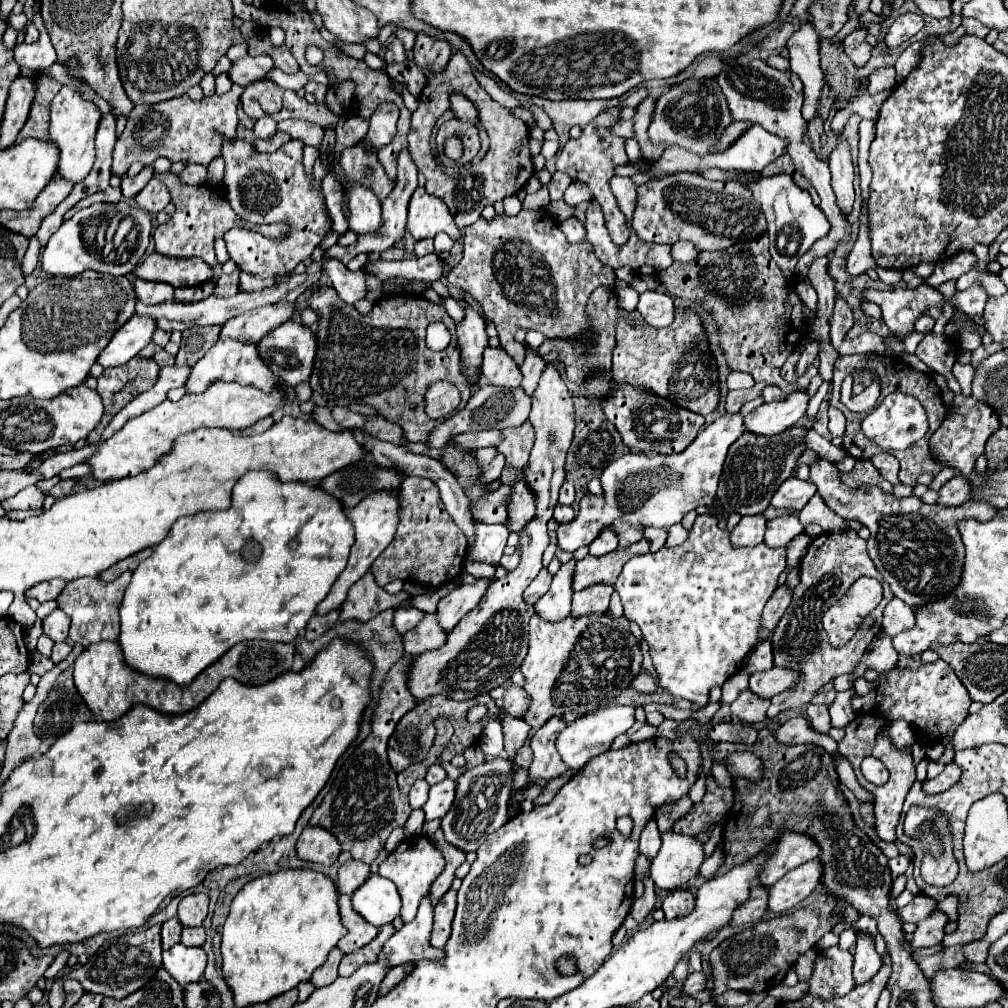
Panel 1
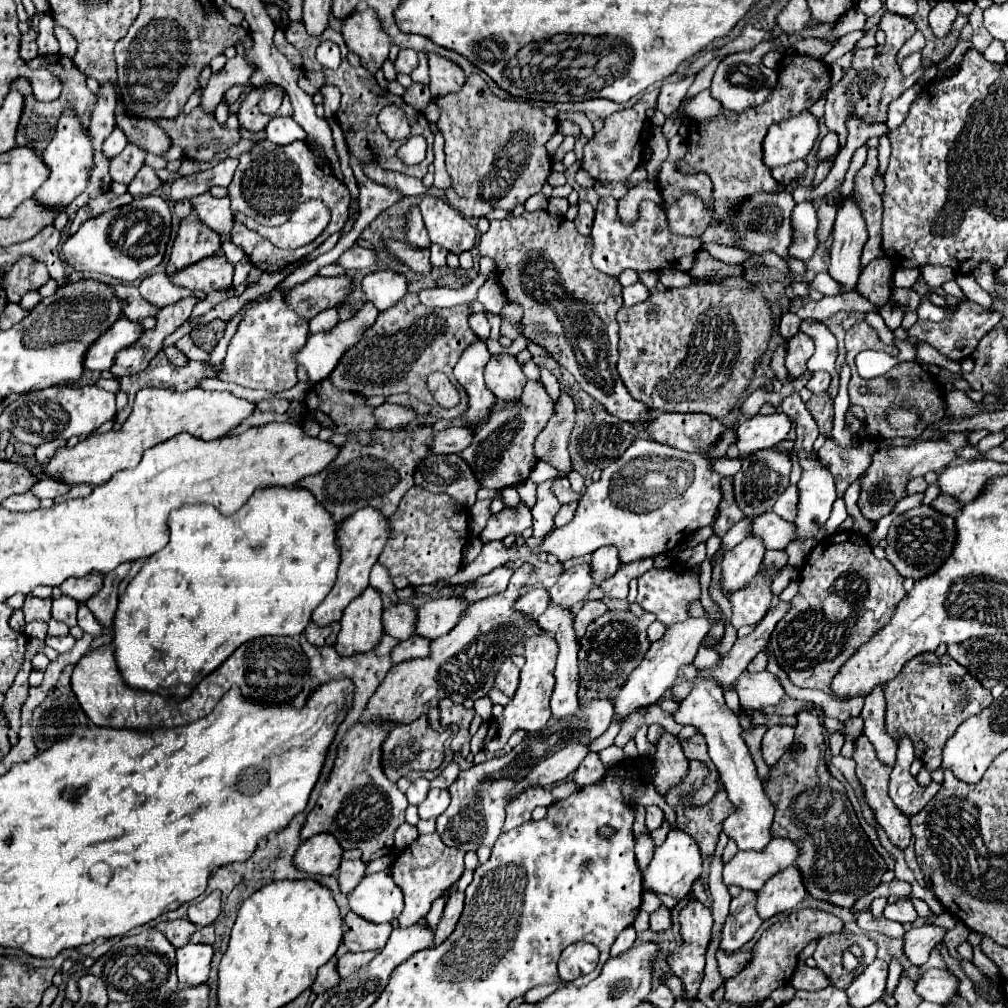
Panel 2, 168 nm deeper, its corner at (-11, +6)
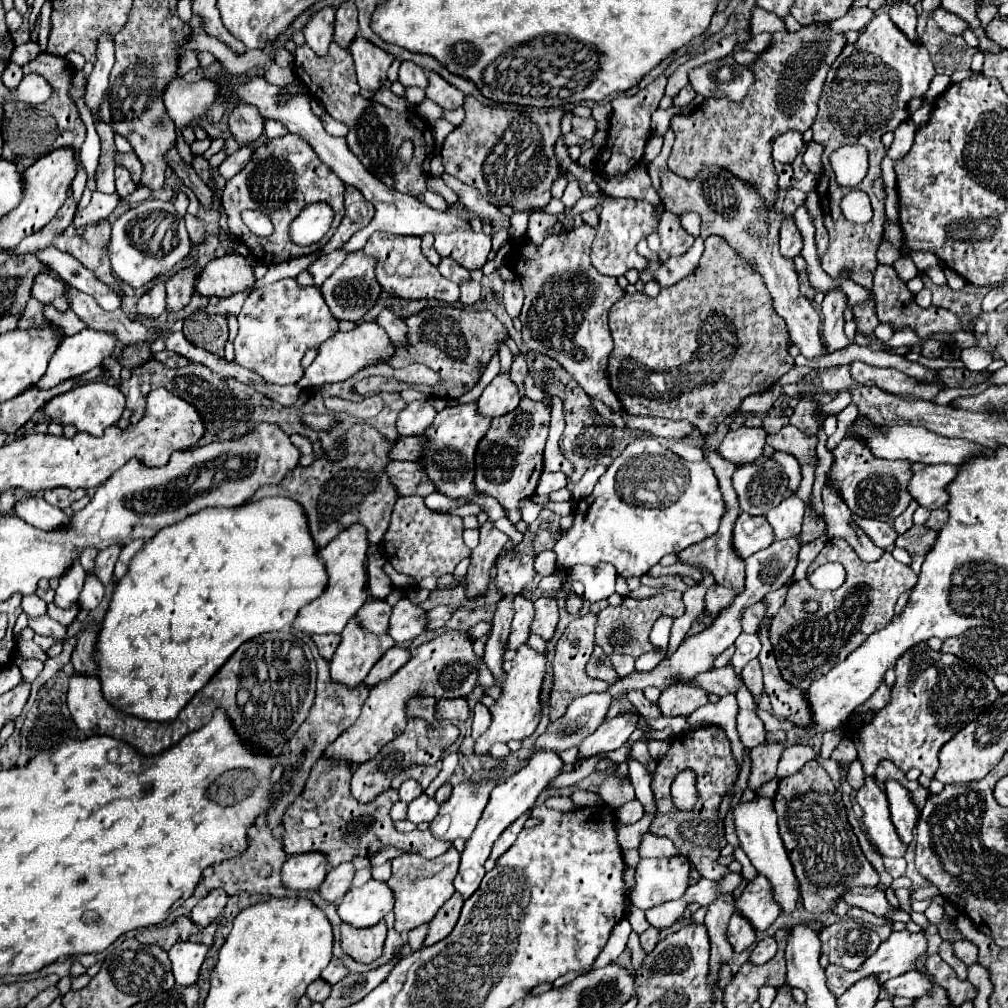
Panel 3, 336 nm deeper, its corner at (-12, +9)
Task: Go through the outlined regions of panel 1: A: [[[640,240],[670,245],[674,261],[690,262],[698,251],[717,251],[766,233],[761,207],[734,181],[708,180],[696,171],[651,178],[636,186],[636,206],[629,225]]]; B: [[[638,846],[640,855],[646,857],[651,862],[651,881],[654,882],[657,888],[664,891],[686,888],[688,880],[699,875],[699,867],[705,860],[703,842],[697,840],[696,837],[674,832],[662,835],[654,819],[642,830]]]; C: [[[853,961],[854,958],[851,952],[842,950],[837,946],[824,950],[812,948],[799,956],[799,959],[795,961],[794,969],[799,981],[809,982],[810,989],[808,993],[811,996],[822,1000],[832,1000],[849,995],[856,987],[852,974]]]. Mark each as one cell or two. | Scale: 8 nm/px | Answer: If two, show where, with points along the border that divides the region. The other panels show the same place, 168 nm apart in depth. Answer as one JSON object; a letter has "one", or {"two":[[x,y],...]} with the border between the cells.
{"A":{"two":[[670,245],[677,240],[685,241],[689,242],[697,251]]},"B":{"two":[[661,834],[660,847],[650,860]]},"C":{"two":[[818,949],[813,961],[813,971],[808,981]]}}

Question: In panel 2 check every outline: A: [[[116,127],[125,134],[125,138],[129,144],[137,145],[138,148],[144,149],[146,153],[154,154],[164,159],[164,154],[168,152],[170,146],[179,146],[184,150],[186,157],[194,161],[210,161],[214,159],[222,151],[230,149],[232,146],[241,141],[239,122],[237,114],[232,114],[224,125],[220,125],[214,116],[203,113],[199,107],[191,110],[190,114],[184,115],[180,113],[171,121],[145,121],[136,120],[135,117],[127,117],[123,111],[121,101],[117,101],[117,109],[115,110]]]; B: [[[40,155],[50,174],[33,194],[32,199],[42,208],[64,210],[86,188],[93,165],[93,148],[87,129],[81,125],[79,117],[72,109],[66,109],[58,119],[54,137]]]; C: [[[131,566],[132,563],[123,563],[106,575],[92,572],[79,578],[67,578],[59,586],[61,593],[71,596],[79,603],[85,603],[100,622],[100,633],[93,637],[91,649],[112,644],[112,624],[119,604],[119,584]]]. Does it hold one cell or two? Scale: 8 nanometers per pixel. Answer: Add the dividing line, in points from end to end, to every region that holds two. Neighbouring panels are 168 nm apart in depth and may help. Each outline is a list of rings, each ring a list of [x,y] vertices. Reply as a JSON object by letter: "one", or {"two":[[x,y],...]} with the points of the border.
{"A":{"two":[[154,123],[157,123],[163,129],[173,144]]},"B":"one","C":{"two":[[105,575],[101,587],[91,598],[84,602]]}}

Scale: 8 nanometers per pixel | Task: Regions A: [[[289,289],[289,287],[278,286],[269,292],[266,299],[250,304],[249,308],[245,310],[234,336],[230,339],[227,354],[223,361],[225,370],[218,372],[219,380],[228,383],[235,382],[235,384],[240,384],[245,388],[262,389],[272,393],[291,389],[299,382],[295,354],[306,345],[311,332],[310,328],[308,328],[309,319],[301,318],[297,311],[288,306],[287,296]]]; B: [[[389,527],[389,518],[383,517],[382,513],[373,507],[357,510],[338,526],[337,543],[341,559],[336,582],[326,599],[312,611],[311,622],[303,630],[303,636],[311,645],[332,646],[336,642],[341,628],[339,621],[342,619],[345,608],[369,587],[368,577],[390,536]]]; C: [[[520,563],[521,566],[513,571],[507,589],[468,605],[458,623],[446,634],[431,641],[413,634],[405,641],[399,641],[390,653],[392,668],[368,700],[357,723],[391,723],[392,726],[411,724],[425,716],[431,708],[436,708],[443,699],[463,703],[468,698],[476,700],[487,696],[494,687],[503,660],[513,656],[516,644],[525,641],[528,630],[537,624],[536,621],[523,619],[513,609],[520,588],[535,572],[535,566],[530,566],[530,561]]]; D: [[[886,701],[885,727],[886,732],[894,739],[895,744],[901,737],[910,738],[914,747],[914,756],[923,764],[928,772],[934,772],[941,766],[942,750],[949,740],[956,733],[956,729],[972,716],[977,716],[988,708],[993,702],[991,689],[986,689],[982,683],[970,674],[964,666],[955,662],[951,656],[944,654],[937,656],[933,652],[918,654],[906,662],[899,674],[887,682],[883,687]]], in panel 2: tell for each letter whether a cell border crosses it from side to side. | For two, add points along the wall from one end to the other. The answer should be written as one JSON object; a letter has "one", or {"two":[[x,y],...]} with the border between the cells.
{"A":"one","B":{"two":[[311,621],[313,620],[322,626],[334,621],[338,622]]},"C":{"two":[[430,641],[429,651],[424,657],[415,657],[392,665]]},"D":"one"}

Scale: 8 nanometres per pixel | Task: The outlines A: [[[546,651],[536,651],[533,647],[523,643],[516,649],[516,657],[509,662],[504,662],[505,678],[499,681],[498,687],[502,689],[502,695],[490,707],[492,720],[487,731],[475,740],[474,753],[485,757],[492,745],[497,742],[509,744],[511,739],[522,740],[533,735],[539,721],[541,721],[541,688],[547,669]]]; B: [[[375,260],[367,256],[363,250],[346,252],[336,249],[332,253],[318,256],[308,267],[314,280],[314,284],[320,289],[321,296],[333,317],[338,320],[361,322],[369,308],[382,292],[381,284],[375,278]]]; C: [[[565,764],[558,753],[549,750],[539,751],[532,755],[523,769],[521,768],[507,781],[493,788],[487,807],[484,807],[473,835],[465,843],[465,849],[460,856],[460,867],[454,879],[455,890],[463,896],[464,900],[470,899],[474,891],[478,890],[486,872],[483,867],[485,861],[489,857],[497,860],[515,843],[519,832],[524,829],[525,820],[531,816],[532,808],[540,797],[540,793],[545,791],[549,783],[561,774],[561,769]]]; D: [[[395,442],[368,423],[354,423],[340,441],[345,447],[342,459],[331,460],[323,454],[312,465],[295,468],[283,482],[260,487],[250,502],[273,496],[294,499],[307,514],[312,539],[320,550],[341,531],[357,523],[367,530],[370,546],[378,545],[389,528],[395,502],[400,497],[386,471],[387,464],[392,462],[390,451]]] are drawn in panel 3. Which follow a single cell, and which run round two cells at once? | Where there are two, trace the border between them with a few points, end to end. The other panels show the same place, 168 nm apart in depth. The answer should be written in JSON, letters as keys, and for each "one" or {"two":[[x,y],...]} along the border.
{"A":"one","B":{"two":[[349,252],[341,264],[319,287]]},"C":{"two":[[531,810],[525,810],[494,841],[491,846],[490,856]]},"D":"one"}

